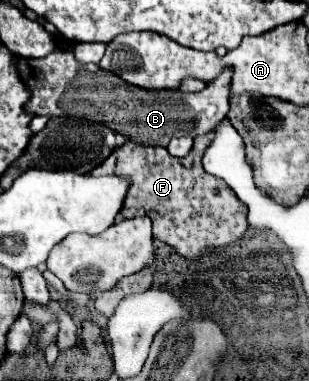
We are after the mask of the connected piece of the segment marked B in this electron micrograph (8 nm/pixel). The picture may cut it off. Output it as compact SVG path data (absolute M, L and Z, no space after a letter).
M56 48L46 58L18 58L18 72L24 80L24 84L32 90L32 98L26 104L28 112L34 114L46 114L46 116L80 116L90 118L96 122L102 122L110 126L114 132L124 134L128 140L140 144L140 146L168 146L170 138L178 136L200 136L212 132L218 122L222 122L228 114L228 96L230 96L230 80L232 70L224 70L216 80L206 84L200 92L182 92L182 90L144 90L138 86L132 86L124 82L120 76L102 70L98 64L80 64L72 58L72 52Z

